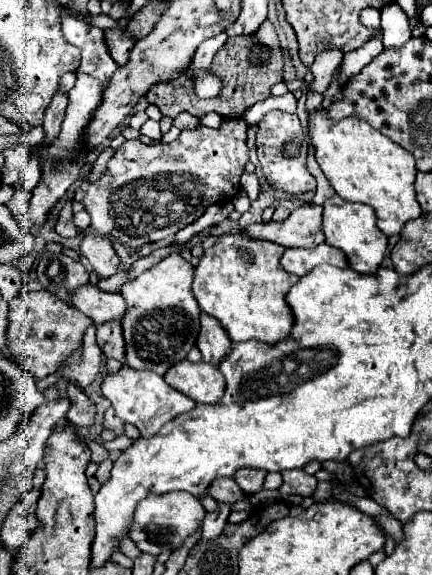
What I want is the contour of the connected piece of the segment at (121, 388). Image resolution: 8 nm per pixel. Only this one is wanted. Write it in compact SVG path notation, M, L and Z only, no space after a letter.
M122 364L122 368L116 374L106 374L102 380L102 394L112 402L112 408L118 418L124 422L134 424L144 438L154 436L166 422L176 418L182 412L192 410L196 404L168 386L162 376L152 374L148 370L134 370L128 364Z

